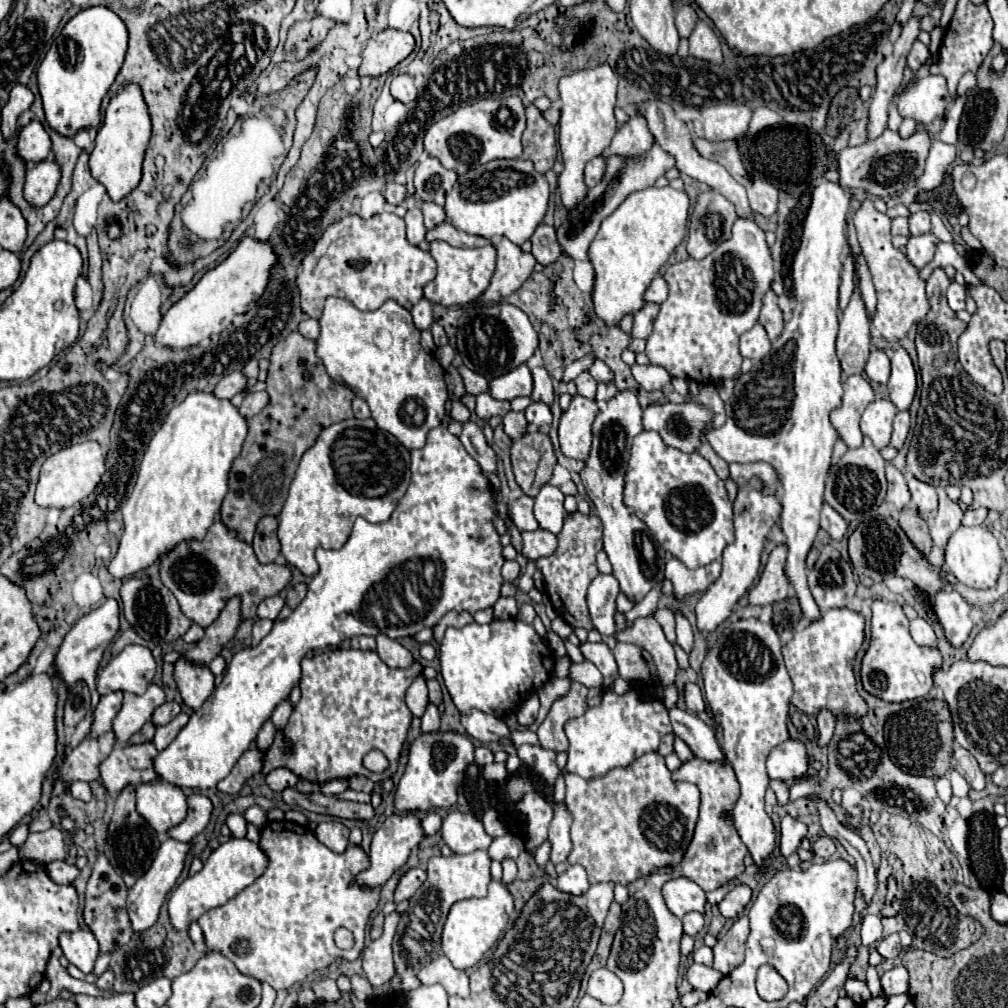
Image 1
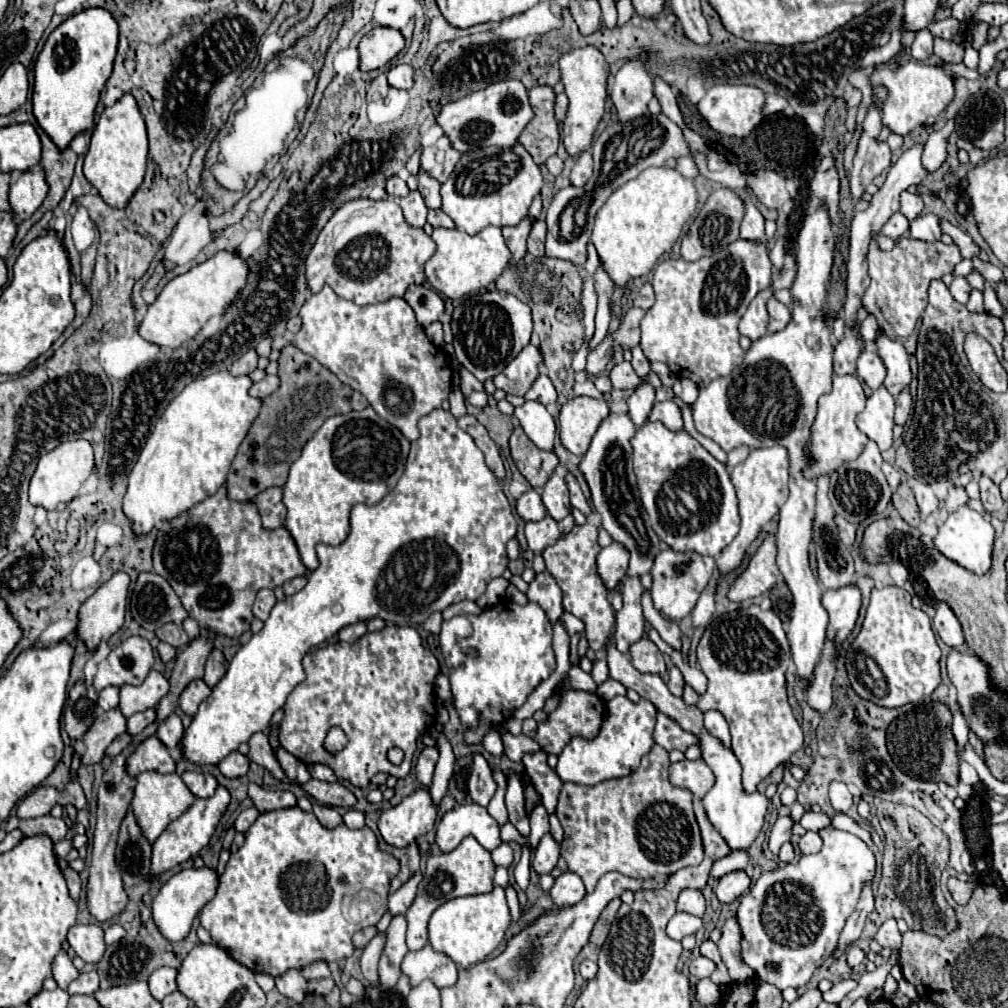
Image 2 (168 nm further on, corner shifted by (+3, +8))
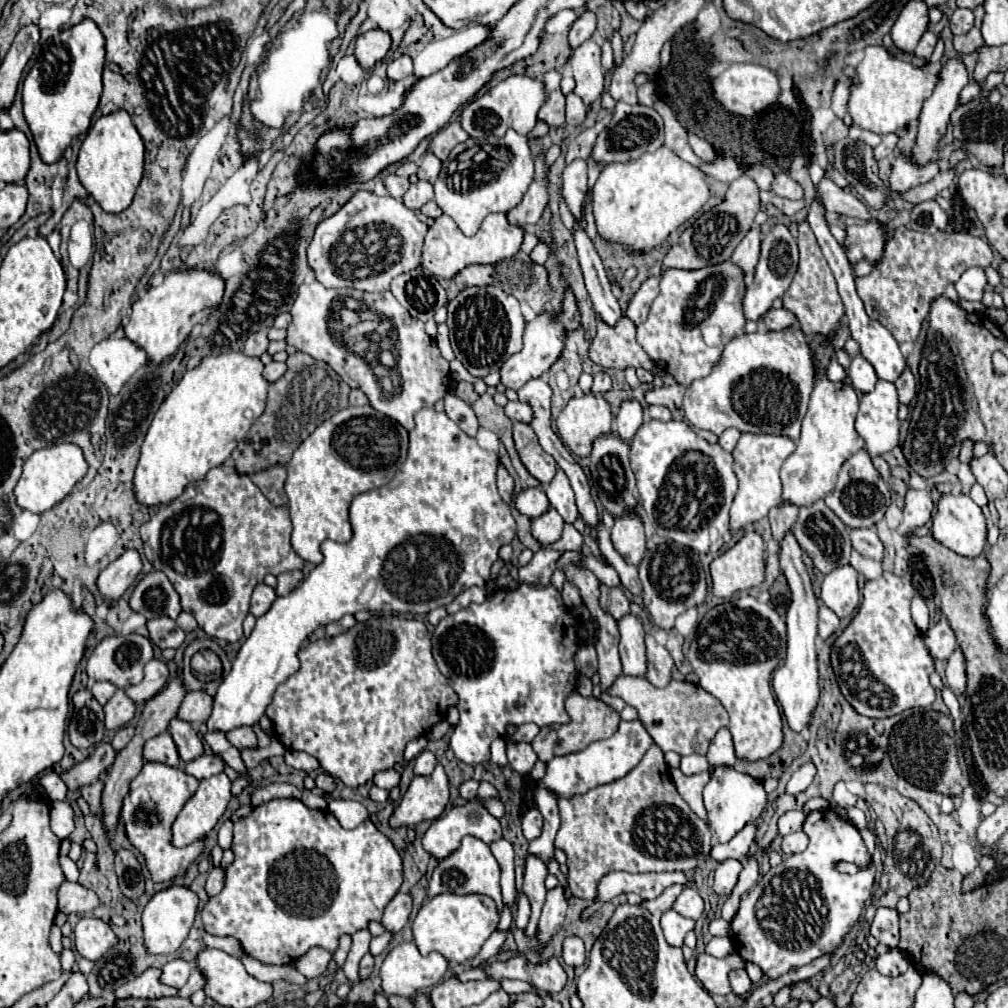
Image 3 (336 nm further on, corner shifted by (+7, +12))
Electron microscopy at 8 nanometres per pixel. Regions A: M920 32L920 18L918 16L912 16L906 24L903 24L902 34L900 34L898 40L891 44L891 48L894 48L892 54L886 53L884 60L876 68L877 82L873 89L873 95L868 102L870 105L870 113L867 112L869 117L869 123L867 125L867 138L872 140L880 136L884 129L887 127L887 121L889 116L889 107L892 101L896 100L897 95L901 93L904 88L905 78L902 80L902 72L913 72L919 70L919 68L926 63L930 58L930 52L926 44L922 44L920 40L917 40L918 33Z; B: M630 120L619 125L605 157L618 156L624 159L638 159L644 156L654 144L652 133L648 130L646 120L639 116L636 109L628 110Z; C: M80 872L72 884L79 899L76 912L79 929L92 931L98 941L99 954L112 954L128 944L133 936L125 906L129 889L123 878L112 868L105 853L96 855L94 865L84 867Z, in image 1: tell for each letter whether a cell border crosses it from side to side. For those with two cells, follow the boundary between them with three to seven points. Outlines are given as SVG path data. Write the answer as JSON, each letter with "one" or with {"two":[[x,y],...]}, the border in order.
{"A":{"two":[[916,40],[910,46],[905,57],[907,67]]},"B":"one","C":{"two":[[90,866],[91,873],[84,889],[85,900],[82,911],[83,921],[89,929]]}}

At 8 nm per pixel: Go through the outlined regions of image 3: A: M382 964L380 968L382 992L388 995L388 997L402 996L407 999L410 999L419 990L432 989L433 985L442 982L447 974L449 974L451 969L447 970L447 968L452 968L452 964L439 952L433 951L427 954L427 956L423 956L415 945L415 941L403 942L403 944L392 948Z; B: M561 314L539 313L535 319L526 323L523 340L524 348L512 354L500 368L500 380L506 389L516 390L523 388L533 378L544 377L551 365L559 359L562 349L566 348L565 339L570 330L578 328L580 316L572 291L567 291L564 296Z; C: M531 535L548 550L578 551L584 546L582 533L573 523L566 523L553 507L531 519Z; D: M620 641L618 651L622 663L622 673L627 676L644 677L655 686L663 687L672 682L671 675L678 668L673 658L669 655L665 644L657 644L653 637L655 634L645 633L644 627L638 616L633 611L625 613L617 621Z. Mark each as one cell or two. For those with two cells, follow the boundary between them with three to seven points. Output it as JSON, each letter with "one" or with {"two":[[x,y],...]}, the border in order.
{"A":"one","B":"one","C":{"two":[[565,522],[560,536],[545,547]]},"D":{"two":[[646,633],[643,636],[646,657],[644,677]]}}

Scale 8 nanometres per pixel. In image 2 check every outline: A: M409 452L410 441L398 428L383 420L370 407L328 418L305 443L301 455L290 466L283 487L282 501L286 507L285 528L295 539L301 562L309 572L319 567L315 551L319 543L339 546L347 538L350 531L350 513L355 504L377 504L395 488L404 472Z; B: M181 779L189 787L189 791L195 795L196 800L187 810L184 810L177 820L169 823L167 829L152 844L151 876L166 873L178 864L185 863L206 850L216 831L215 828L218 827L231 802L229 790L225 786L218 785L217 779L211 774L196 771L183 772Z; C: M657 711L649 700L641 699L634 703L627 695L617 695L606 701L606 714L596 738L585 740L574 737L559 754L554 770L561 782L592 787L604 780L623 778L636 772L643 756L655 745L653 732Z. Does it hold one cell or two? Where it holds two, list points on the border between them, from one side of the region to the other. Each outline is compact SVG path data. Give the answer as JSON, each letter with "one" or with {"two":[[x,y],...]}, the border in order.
{"A":"one","B":{"two":[[218,785],[208,797],[196,797]]},"C":"one"}

